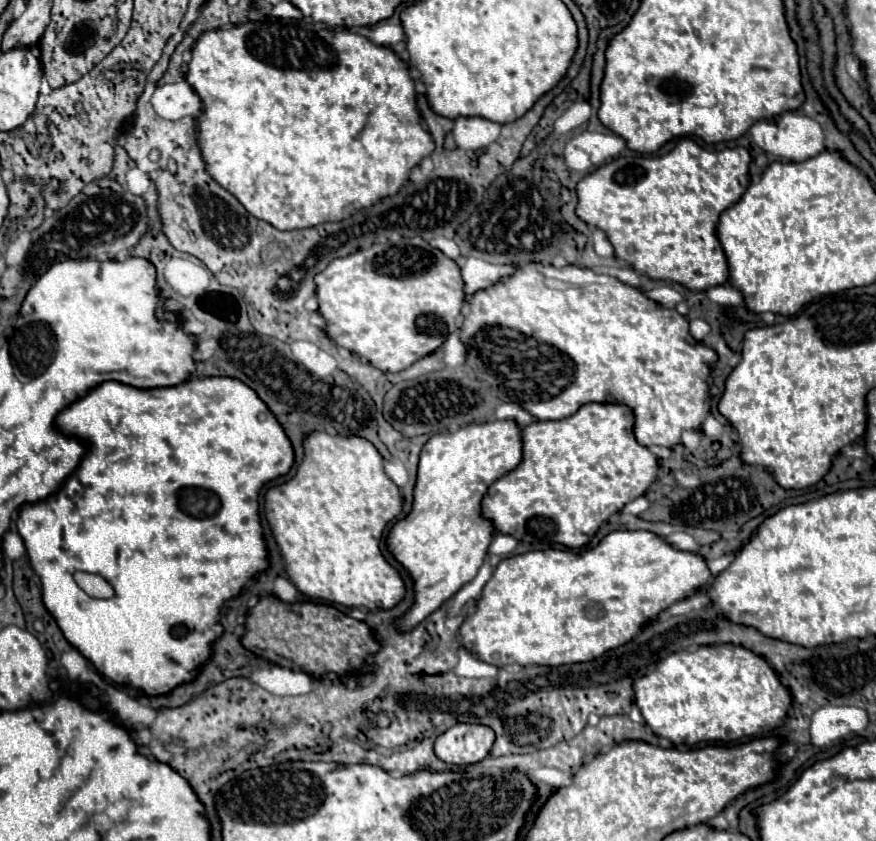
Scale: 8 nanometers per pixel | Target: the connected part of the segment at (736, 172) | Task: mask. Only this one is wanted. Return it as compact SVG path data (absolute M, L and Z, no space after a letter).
M681 139L665 155L617 157L577 183L577 215L603 229L617 257L651 279L669 279L693 291L707 291L729 281L729 263L717 237L717 223L725 209L733 207L749 187L751 155L745 147L705 151L691 139Z

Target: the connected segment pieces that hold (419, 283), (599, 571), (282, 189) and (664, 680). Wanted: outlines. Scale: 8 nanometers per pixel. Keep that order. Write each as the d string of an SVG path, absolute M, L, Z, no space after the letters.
M423 239L415 243L409 241L405 245L379 243L349 257L333 259L327 269L315 277L315 283L319 313L329 325L329 339L343 349L359 353L385 373L405 371L415 361L435 353L447 335L459 329L459 319L465 305L465 283L461 269L443 251Z
M613 531L609 535L605 535L601 539L601 543L597 547L591 549L581 549L581 551L571 551L571 549L547 549L547 551L529 551L525 555L515 555L515 557L507 557L503 559L491 579L487 581L485 589L483 589L483 597L475 609L473 615L469 615L465 619L465 623L461 625L461 637L463 637L463 647L469 649L473 655L477 655L481 661L493 663L493 665L545 665L545 667L557 667L557 665L571 665L571 663L583 663L583 661L593 661L597 657L601 657L603 653L607 653L609 649L617 649L629 641L633 641L641 629L645 625L649 625L651 621L655 621L659 617L661 611L669 609L673 603L683 601L691 595L695 595L697 591L705 589L711 581L711 571L707 567L707 561L699 555L699 553L691 553L691 551L679 551L675 547L671 547L663 537L651 533L651 531Z
M265 17L263 21L249 21L245 25L233 25L229 29L215 29L203 33L197 39L197 45L191 49L191 63L185 79L203 101L203 111L199 117L199 147L207 163L209 175L231 195L235 195L251 215L271 223L281 231L315 227L325 221L343 221L349 215L363 211L379 203L381 199L399 193L399 189L405 183L409 183L411 171L435 149L429 131L421 125L421 113L417 109L417 93L413 79L409 75L409 67L389 47L379 47L371 43L367 37L345 29L337 31L333 27L309 19L275 19L275 17Z
M707 645L697 651L671 653L657 669L635 681L635 703L645 717L647 725L657 737L669 739L673 745L697 743L737 743L743 737L767 735L777 729L791 705L789 689L779 681L769 663L753 651L739 645Z

